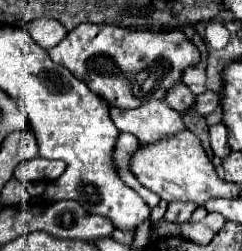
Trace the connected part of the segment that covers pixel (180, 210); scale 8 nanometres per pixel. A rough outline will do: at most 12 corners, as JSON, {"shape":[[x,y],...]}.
{"shape":[[171,202],[163,220],[183,224],[195,208],[185,202]]}

